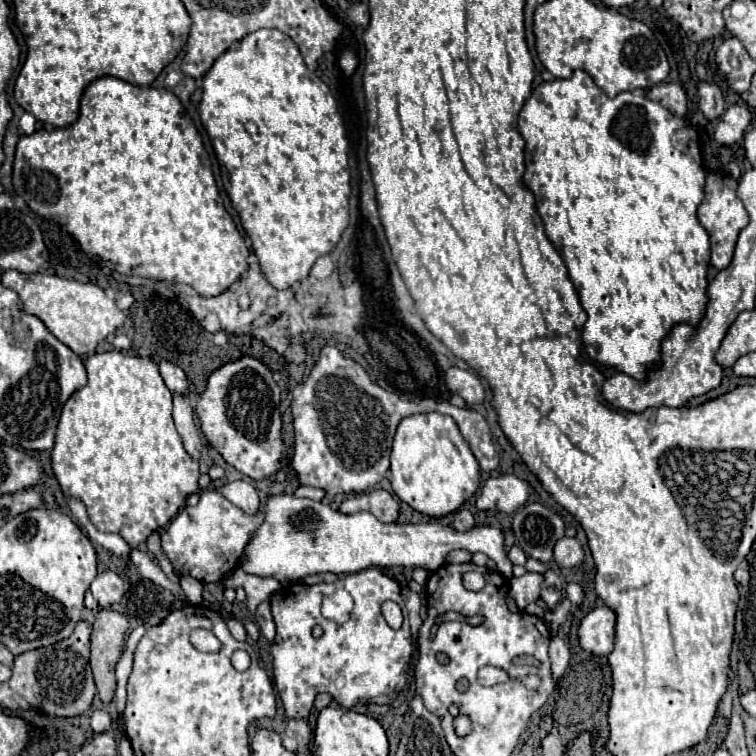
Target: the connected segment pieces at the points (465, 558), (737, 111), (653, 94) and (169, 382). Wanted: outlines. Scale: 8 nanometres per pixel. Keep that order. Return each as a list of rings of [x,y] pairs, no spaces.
[[[452,550],[446,556],[448,564],[462,564],[462,562],[470,562],[470,560],[472,560],[472,554],[468,550]]]
[[[734,104],[720,118],[716,132],[714,132],[714,138],[722,146],[732,146],[744,136],[748,124],[750,124],[750,110],[746,106]]]
[[[664,82],[664,84],[656,84],[652,86],[646,96],[650,100],[656,100],[660,104],[664,104],[664,108],[668,108],[674,116],[684,118],[688,114],[688,106],[686,106],[686,92],[678,82]]]
[[[162,360],[158,366],[160,366],[160,374],[162,374],[166,386],[168,386],[174,394],[186,396],[186,394],[188,394],[188,378],[186,378],[184,370],[182,370],[180,366],[172,364],[172,362],[166,362],[166,360]]]

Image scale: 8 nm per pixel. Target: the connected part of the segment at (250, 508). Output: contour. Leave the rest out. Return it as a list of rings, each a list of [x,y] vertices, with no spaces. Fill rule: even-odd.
[[[234,480],[234,482],[228,482],[228,484],[224,484],[217,490],[222,492],[230,502],[240,506],[244,512],[248,512],[248,514],[258,512],[260,500],[258,500],[258,494],[256,494],[256,490],[250,482]]]

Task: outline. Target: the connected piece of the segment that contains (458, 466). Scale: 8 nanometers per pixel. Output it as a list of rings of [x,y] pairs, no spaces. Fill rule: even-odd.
[[[426,412],[426,414],[412,414],[406,416],[396,430],[394,444],[392,444],[392,454],[390,454],[390,482],[392,490],[400,500],[410,504],[414,510],[426,514],[426,516],[446,516],[454,510],[458,510],[470,496],[480,486],[480,466],[478,460],[474,458],[468,442],[460,434],[456,422],[452,416],[438,414],[438,412]]]

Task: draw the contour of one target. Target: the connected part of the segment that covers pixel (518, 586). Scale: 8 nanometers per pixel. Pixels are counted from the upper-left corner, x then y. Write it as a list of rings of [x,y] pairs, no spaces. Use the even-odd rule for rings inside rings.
[[[526,572],[522,578],[510,580],[510,596],[516,600],[520,610],[524,610],[530,602],[540,598],[542,582],[544,582],[544,574],[538,572]]]

